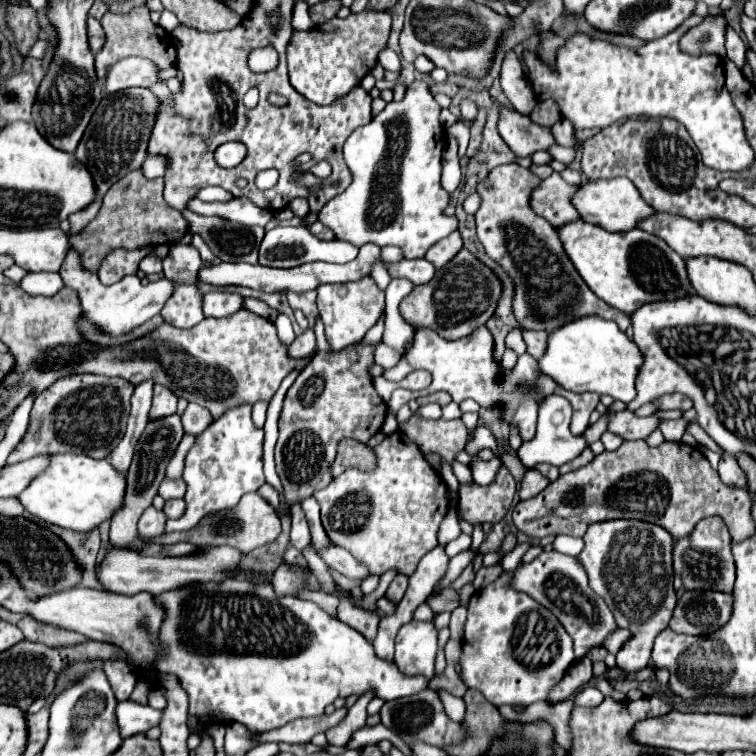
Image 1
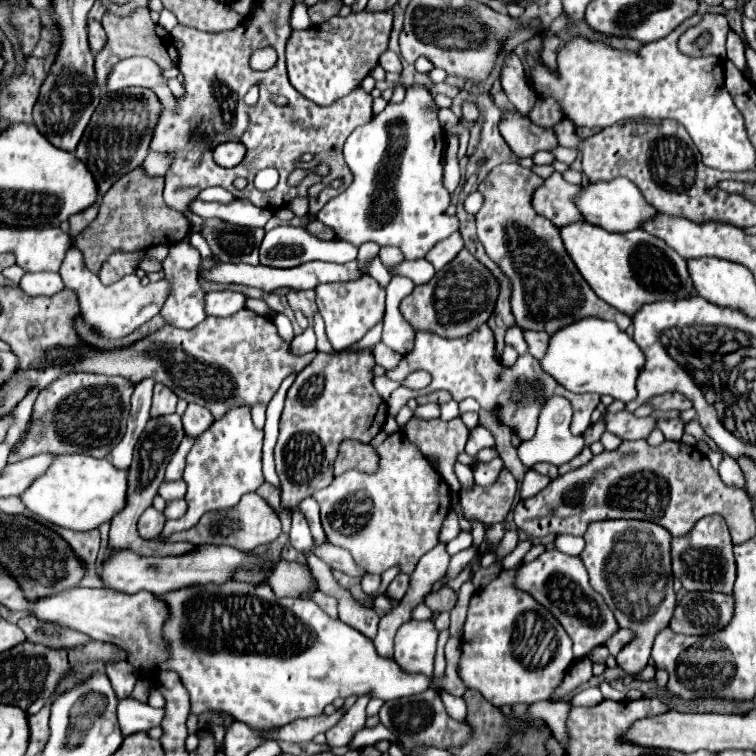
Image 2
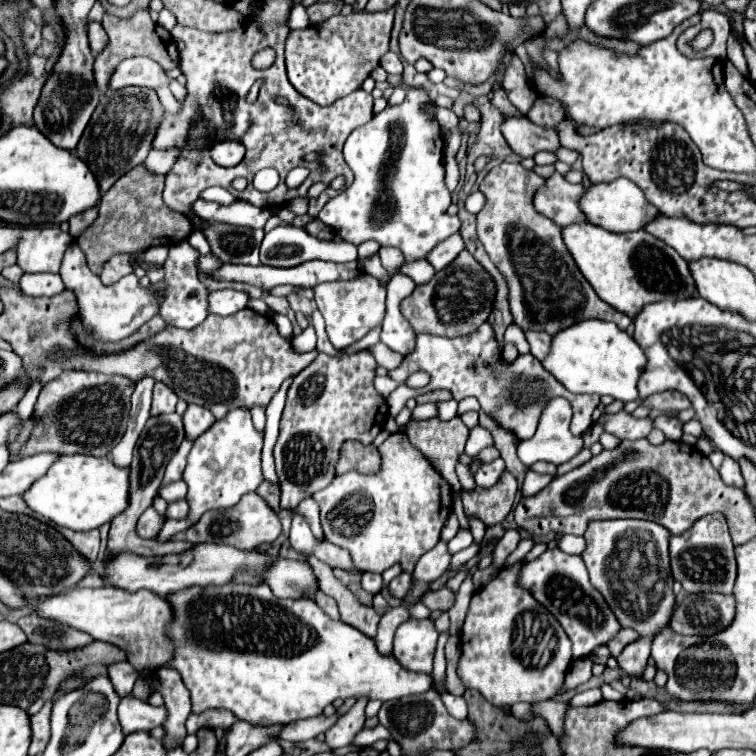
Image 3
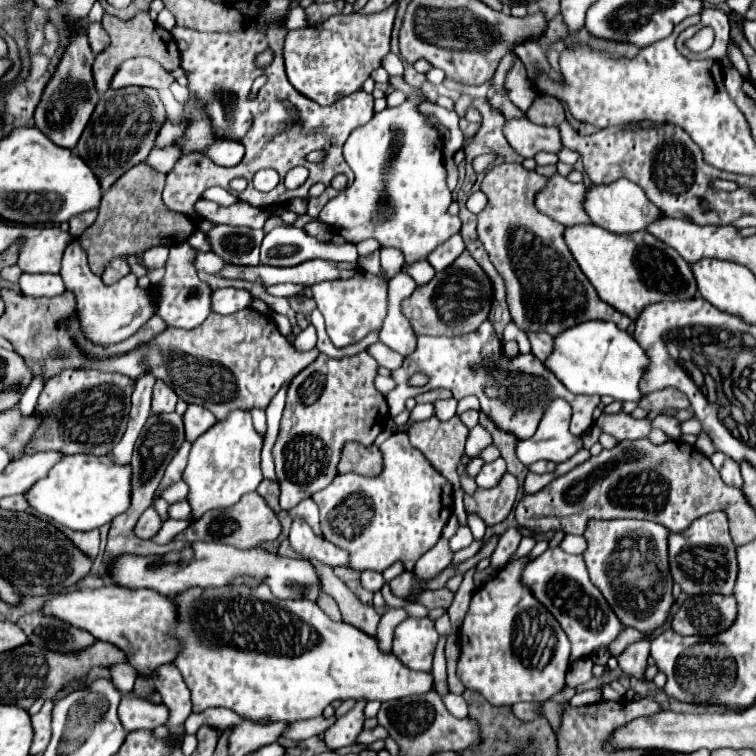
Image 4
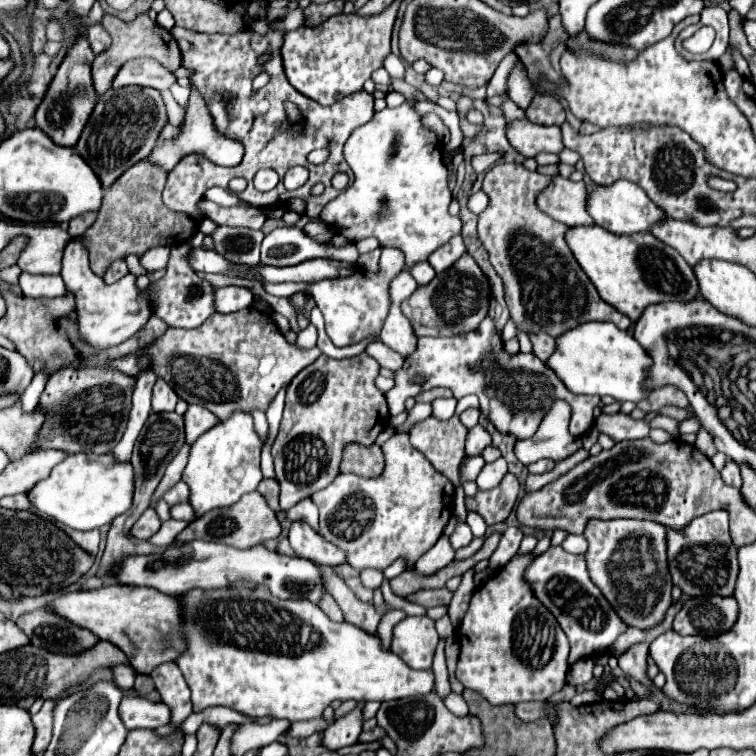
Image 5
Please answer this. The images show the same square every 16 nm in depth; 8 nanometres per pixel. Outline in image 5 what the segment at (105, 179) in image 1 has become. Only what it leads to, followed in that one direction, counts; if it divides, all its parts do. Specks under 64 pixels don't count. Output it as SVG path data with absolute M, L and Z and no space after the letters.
M142 86L110 88L104 98L100 96L78 142L76 152L84 156L90 168L100 176L104 188L108 188L128 166L144 160L156 148L156 142L168 124L164 100L158 90Z

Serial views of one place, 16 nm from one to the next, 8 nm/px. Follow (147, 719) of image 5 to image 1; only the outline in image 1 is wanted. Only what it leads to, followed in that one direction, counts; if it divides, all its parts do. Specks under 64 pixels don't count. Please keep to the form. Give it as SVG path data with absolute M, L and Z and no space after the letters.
M122 700L116 706L116 718L118 718L118 724L120 724L120 734L124 738L128 738L132 734L146 732L146 730L158 726L162 714L164 714L162 710L150 708L148 704L140 704L140 702L134 702L134 700Z

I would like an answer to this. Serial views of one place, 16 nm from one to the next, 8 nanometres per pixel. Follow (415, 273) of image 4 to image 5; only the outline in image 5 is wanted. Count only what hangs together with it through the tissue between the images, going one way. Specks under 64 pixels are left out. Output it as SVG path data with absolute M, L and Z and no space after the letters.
M426 262L426 264L415 264L411 269L410 273L414 278L416 278L416 282L420 284L420 286L424 286L424 284L428 284L434 276L436 276L436 272L434 272L434 268Z

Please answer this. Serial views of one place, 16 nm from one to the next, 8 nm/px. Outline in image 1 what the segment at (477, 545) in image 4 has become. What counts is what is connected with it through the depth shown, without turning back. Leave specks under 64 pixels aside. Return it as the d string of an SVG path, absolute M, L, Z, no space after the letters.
M468 549L450 559L446 574L439 580L438 588L433 593L441 592L444 588L450 587L450 584L458 578L464 568L474 559L475 555Z

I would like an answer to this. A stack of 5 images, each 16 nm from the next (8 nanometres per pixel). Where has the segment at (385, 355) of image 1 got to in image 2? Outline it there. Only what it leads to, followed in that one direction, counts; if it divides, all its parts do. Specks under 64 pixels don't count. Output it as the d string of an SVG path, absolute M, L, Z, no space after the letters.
M378 342L378 344L372 348L372 354L374 354L374 358L376 358L376 364L382 366L382 368L386 368L386 370L396 368L396 364L400 364L400 360L402 360L402 354L394 352L392 348L388 348L388 346L382 344L382 342Z

